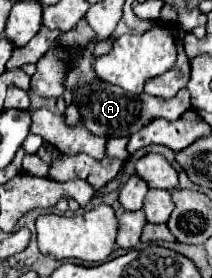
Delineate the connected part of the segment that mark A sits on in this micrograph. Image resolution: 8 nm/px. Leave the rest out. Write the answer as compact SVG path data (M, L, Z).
M94 44L86 50L86 54L82 54L80 64L76 64L66 76L66 88L74 92L74 98L78 98L82 120L86 122L86 128L90 132L94 132L98 136L106 136L106 138L132 136L134 132L138 132L142 126L146 126L154 118L176 120L184 112L196 110L190 102L188 88L182 88L174 98L164 100L164 98L148 96L144 92L138 94L138 96L132 96L130 92L126 92L118 86L112 86L112 84L106 84L106 82L98 80L96 76L92 76L92 50L94 50Z

